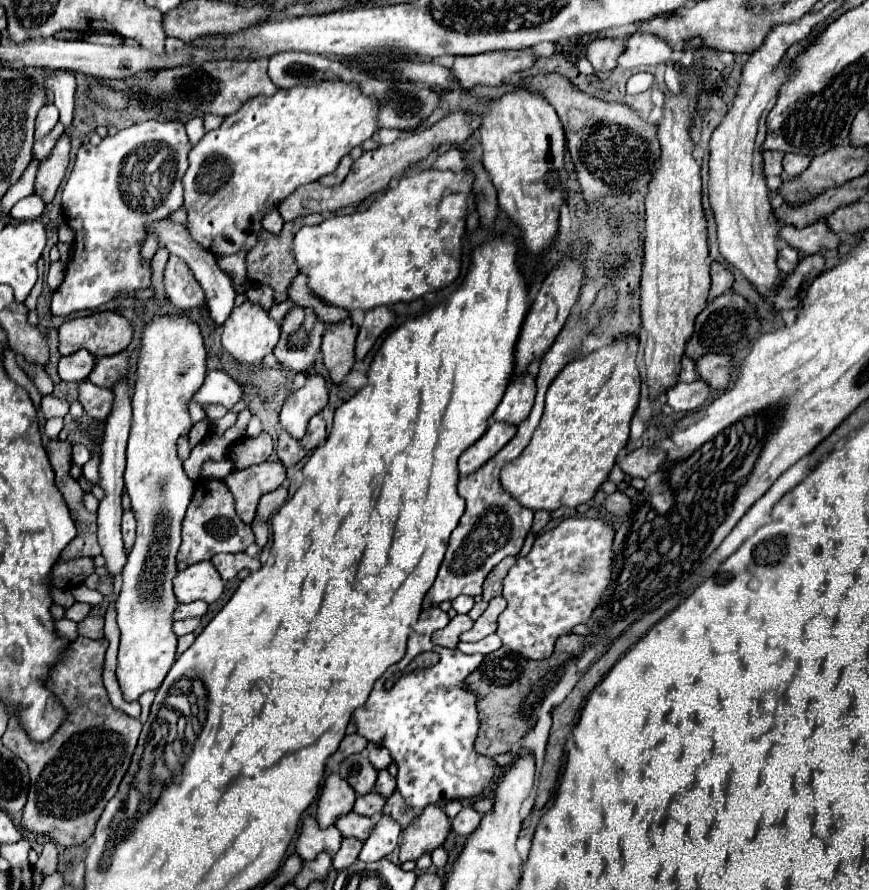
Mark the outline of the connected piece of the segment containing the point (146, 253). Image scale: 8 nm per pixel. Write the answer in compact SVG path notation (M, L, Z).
M148 236L146 238L146 242L144 242L144 246L142 246L142 260L144 262L150 262L150 258L156 254L156 250L158 250L158 242L156 242L156 238L154 236Z

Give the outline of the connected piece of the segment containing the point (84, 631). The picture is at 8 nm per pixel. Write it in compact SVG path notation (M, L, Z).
M94 614L82 620L78 624L78 632L80 636L86 636L86 638L102 638L104 636L104 614Z

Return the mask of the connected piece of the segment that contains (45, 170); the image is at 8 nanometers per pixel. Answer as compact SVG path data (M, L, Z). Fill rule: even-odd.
M62 134L56 142L56 146L52 148L50 156L44 158L40 162L38 168L38 176L36 176L36 186L34 192L44 200L44 202L52 202L64 174L70 162L70 136Z

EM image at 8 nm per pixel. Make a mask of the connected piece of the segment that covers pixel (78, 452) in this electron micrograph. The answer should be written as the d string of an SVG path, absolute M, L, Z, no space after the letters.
M74 444L72 446L72 462L78 466L84 466L90 460L90 450L84 444Z

